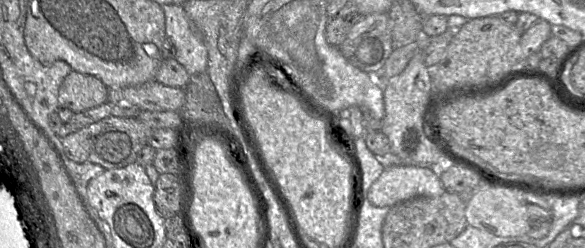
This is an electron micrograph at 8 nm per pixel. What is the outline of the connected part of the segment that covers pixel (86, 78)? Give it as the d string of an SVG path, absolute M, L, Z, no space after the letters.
M71 71L62 82L58 102L59 108L68 108L79 113L108 101L108 88L92 75Z

